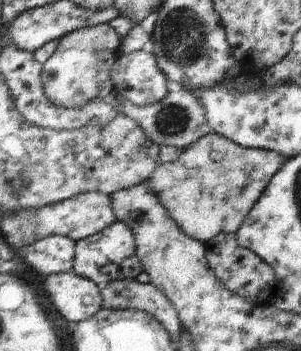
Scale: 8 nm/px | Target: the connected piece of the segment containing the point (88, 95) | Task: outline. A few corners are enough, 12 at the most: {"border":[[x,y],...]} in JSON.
{"border":[[109,24],[59,39],[42,64],[51,105],[113,94],[122,54]]}

